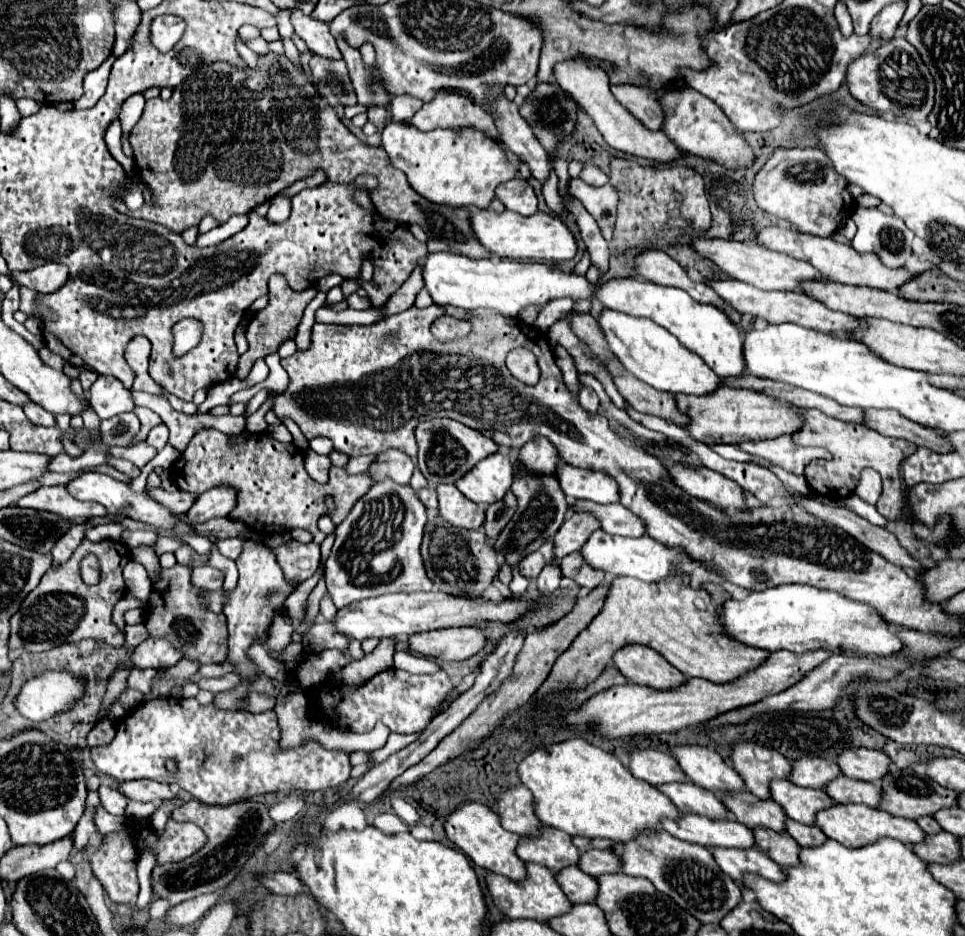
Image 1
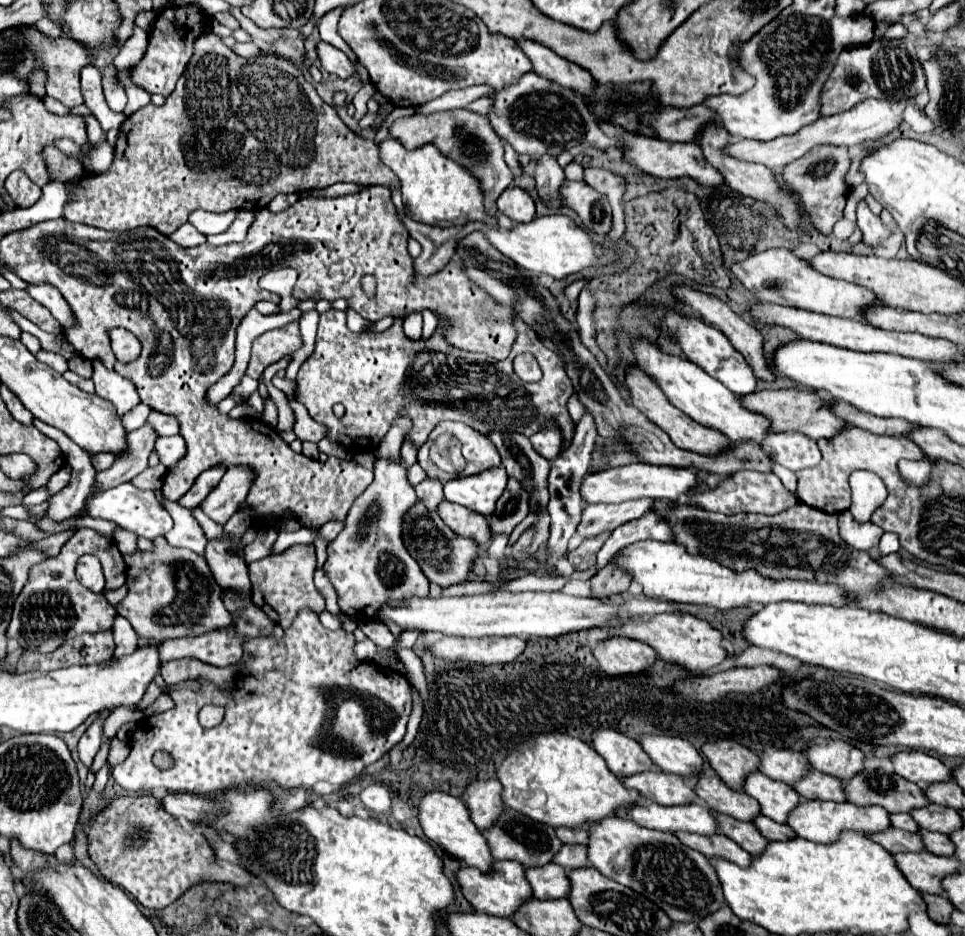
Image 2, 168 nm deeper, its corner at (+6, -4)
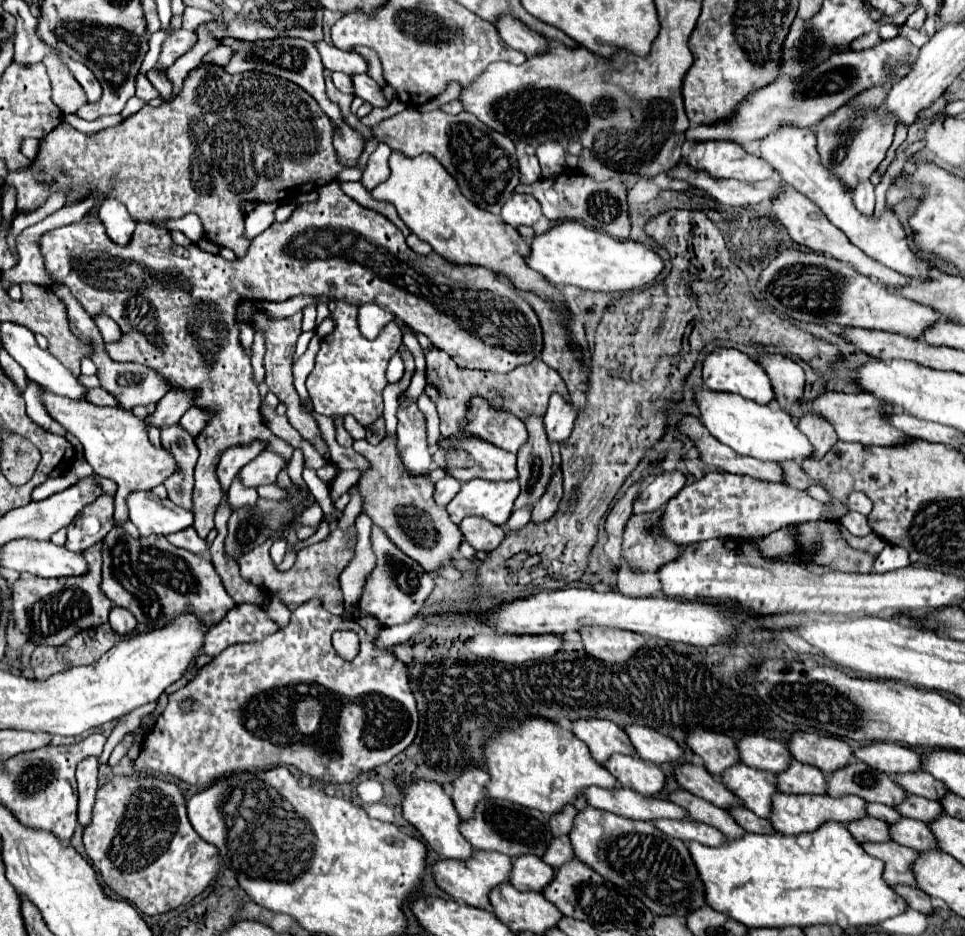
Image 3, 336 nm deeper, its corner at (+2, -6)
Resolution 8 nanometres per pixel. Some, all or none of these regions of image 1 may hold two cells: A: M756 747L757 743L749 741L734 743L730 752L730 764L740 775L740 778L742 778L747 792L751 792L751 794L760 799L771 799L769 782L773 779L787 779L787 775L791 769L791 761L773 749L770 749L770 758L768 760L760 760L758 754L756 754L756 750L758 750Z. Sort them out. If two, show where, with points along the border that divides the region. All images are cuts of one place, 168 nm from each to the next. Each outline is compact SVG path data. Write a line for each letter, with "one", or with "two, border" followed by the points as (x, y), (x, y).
A: one

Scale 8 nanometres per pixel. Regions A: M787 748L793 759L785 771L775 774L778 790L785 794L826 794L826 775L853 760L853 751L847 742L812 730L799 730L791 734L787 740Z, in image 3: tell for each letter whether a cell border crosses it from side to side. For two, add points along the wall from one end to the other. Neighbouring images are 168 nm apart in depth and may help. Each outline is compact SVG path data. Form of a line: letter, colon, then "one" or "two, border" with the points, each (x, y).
A: two, border (793, 759), (809, 763), (817, 767), (825, 775)

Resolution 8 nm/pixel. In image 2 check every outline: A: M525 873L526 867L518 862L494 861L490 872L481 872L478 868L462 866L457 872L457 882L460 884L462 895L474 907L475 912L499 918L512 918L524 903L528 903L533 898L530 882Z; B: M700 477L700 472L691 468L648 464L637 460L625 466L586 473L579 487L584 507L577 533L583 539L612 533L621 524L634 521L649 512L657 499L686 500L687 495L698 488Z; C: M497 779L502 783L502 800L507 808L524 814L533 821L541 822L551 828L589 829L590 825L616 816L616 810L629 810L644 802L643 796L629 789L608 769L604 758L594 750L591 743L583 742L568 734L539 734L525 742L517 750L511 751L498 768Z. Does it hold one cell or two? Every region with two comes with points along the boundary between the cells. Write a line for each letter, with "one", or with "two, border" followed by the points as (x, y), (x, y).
A: one
B: two, border (654, 501), (644, 497), (618, 503), (599, 502), (584, 504)
C: one

